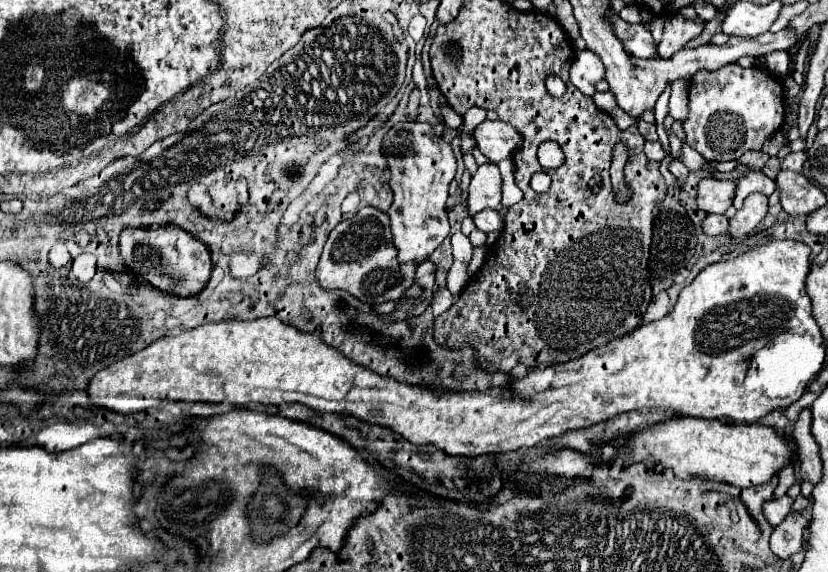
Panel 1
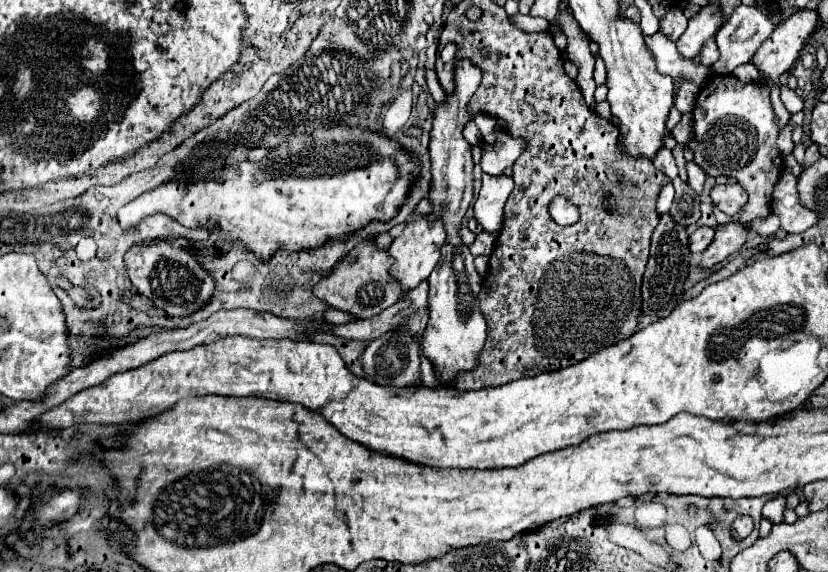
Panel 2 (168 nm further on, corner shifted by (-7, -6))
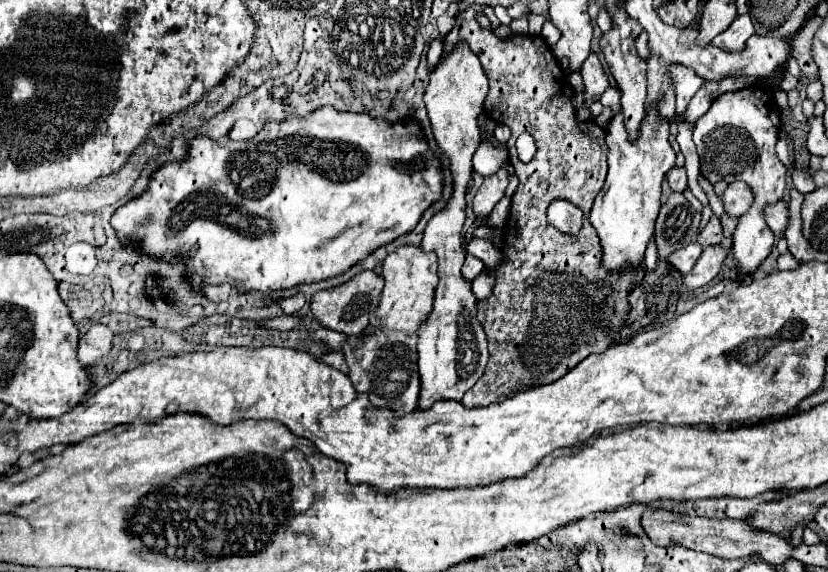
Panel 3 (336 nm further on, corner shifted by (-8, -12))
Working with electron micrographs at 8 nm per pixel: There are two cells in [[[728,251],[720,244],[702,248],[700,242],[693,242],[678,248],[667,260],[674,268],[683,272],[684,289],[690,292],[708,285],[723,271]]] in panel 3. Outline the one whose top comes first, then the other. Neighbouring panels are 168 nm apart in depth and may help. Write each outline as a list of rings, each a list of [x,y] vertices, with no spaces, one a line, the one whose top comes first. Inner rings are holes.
[[[693,242],[686,244],[686,247],[678,248],[677,251],[674,251],[674,253],[667,257],[667,260],[678,271],[683,272],[683,274],[688,274],[694,268],[702,253],[702,244],[700,242]]]
[[[720,244],[711,245],[703,248],[698,262],[694,268],[683,274],[684,289],[690,292],[692,290],[704,287],[723,271],[724,261],[728,257],[729,249]]]

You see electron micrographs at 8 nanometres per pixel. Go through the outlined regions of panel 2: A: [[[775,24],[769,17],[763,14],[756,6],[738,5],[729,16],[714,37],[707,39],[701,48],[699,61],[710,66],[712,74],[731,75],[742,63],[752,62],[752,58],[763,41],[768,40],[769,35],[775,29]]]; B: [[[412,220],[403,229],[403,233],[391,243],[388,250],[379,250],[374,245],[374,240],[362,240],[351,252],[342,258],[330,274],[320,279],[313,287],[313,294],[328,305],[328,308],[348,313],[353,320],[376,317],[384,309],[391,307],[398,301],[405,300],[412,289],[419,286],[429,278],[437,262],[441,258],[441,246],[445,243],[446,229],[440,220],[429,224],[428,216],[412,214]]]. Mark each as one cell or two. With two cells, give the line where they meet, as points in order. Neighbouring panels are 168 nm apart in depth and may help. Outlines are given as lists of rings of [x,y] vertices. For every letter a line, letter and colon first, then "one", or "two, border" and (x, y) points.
A: two, border (714, 37), (719, 55), (711, 66)
B: two, border (387, 250), (386, 252), (392, 259), (388, 272), (398, 282), (400, 300)

